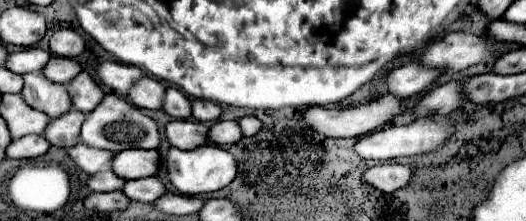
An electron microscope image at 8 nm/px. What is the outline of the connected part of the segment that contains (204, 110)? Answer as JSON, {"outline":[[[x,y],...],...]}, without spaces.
{"outline":[[[195,99],[193,101],[193,119],[197,121],[217,121],[221,117],[221,107],[213,101],[205,101],[205,99]]]}

